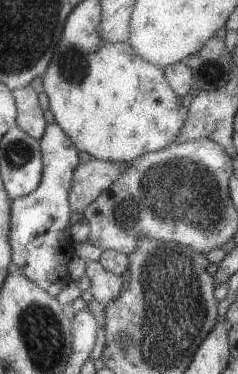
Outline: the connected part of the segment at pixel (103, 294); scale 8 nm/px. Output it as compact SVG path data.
M99 261L86 263L86 274L91 281L91 292L94 299L104 307L121 292L123 277L105 270Z

